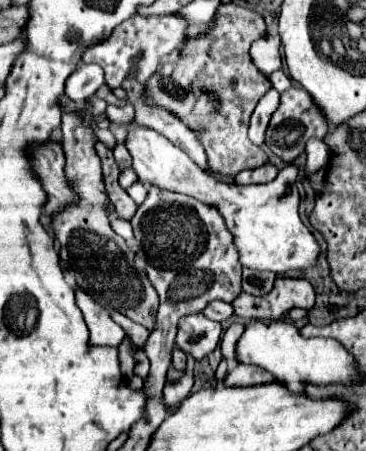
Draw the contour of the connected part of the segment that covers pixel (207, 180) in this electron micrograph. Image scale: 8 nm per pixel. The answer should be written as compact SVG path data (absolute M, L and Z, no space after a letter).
M133 126L125 136L125 146L133 158L133 170L141 182L149 182L157 188L193 196L201 202L217 206L223 214L227 228L235 236L239 248L239 260L243 266L253 270L271 270L285 274L289 270L307 270L317 266L319 244L309 228L299 218L299 192L295 186L297 168L283 168L277 178L269 184L225 184L215 180L211 172L201 170L183 150L173 146L167 138L151 128Z

